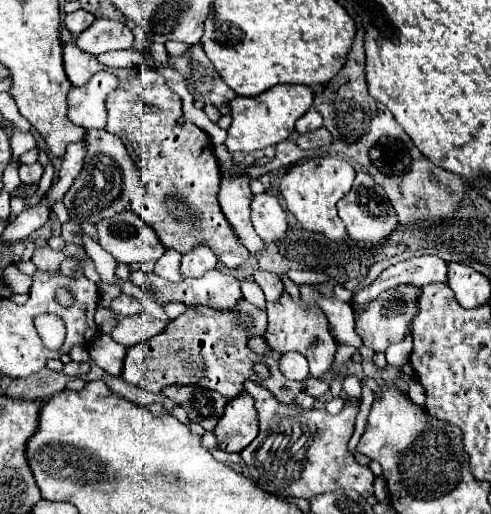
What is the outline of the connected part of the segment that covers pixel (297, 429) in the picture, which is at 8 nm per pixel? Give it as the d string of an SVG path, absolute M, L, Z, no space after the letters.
M251 380L245 382L245 390L255 398L255 408L259 412L259 434L241 452L241 456L249 468L251 480L259 488L279 498L311 498L337 488L355 490L363 498L373 495L373 472L357 464L353 454L347 450L361 398L347 398L345 408L333 416L325 408L305 410L299 404L277 402L269 390Z

